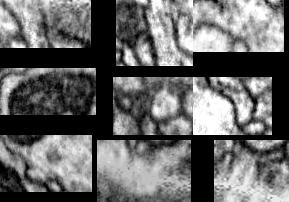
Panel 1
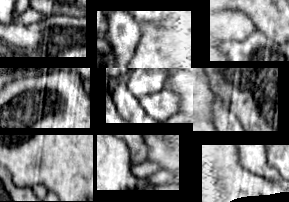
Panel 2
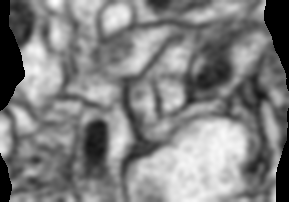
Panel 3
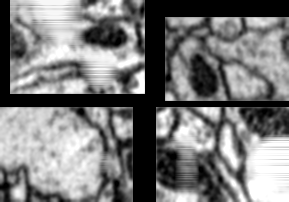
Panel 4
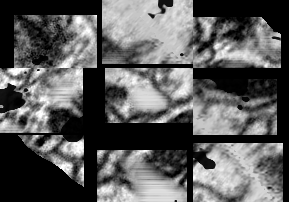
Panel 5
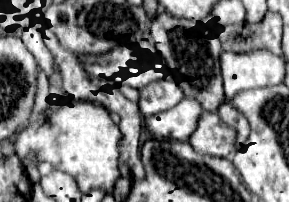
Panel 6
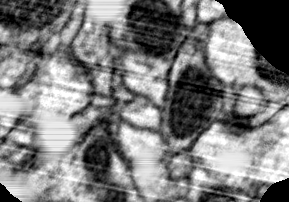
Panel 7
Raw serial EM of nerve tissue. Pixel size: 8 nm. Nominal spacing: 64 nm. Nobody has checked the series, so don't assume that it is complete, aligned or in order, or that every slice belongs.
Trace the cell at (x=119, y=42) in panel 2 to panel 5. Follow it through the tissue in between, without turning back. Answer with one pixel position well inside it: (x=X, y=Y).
(x=75, y=148)

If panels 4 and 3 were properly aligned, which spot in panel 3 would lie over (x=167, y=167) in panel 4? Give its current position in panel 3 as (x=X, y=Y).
(x=213, y=77)

